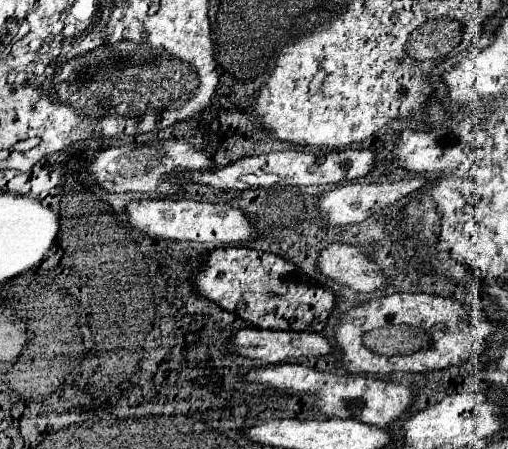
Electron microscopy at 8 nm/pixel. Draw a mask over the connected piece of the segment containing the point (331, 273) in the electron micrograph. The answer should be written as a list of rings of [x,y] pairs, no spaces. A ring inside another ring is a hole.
[[[334,242],[318,254],[316,266],[322,276],[356,292],[372,292],[386,284],[380,270],[356,246]]]

